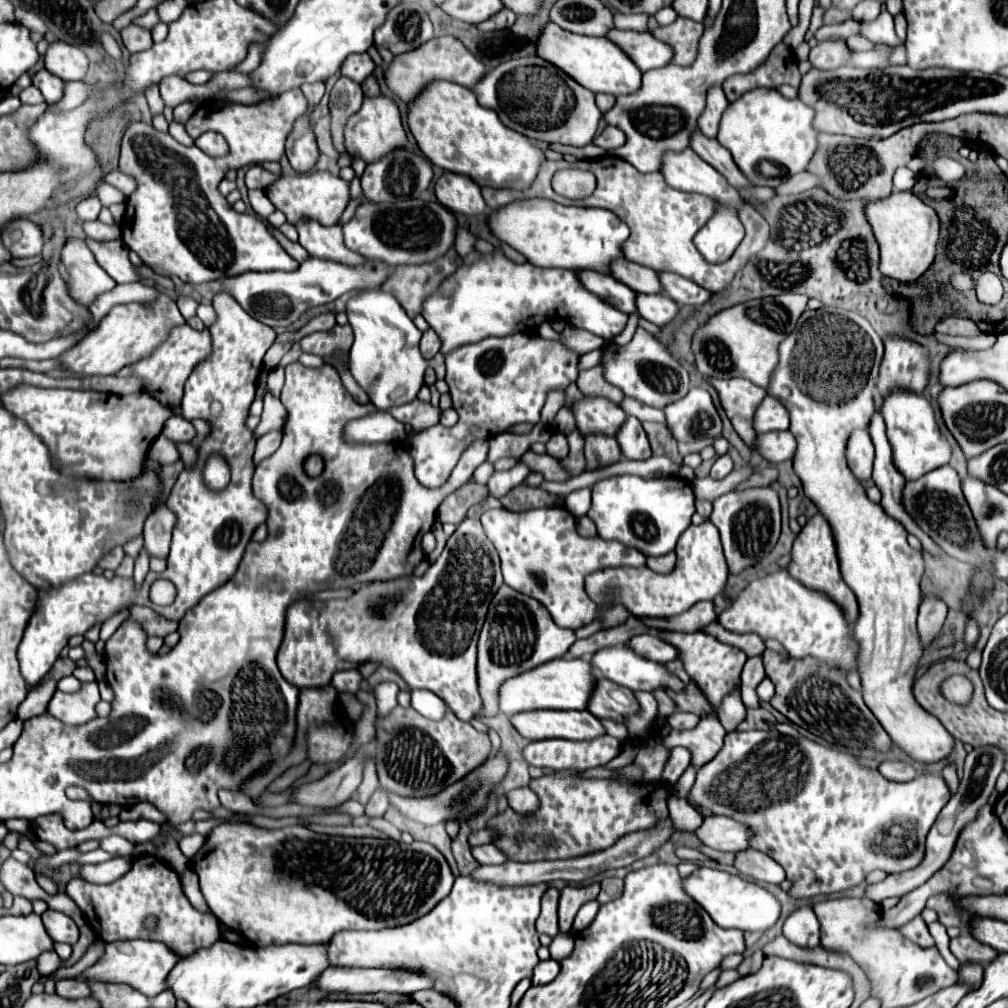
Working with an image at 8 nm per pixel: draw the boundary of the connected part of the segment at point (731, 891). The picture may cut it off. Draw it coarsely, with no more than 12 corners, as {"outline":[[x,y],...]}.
{"outline":[[699,867],[681,887],[723,929],[767,931],[763,887]]}

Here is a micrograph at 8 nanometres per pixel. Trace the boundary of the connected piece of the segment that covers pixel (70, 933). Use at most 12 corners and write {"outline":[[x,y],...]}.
{"outline":[[47,909],[43,923],[53,941],[77,943],[79,929],[65,913]]}

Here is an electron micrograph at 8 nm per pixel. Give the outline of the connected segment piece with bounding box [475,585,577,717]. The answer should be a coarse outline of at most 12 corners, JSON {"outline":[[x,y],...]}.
{"outline":[[501,585],[477,645],[483,707],[499,683],[563,657],[575,631]]}

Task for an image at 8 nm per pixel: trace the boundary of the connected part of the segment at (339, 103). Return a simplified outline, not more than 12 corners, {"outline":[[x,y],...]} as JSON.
{"outline":[[341,77],[329,97],[331,137],[345,155],[347,119],[363,105],[361,85]]}

